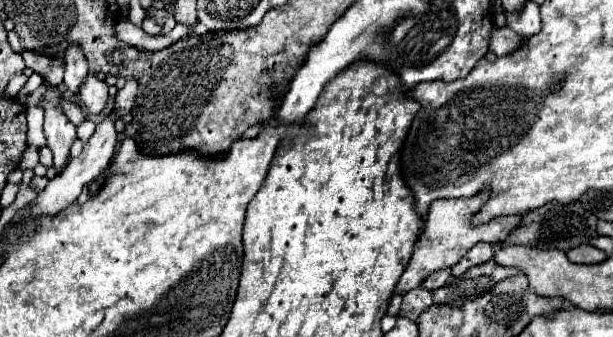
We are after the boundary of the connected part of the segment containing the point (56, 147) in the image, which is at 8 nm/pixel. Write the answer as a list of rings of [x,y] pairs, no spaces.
[[[52,87],[46,93],[46,119],[44,119],[44,133],[46,133],[46,147],[54,155],[54,169],[60,173],[69,158],[70,148],[77,138],[76,126],[68,121],[68,117],[58,107],[58,89]]]

